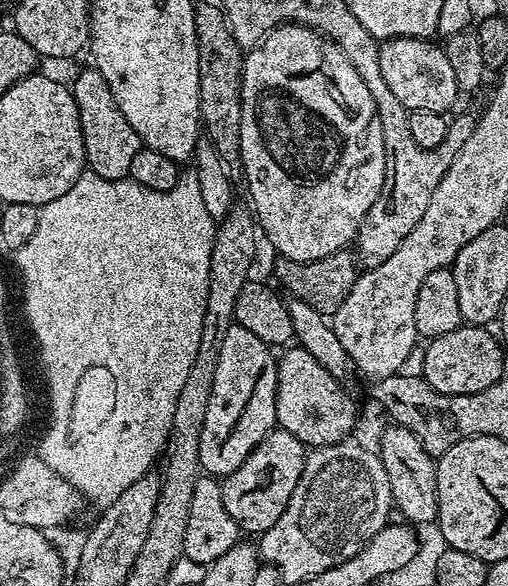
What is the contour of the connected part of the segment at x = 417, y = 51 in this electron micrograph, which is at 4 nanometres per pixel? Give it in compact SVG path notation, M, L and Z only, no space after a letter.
M397 37L380 42L381 74L389 84L397 101L405 105L408 111L429 109L429 113L447 113L454 105L455 98L461 95L457 85L457 77L453 77L453 68L449 65L449 57L442 46L439 47L431 39L417 37Z

